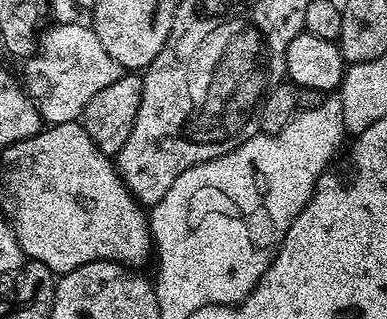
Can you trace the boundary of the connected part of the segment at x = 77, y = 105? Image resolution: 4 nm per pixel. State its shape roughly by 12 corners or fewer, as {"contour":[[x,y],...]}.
{"contour":[[92,26],[40,36],[19,79],[46,124],[121,78]]}

